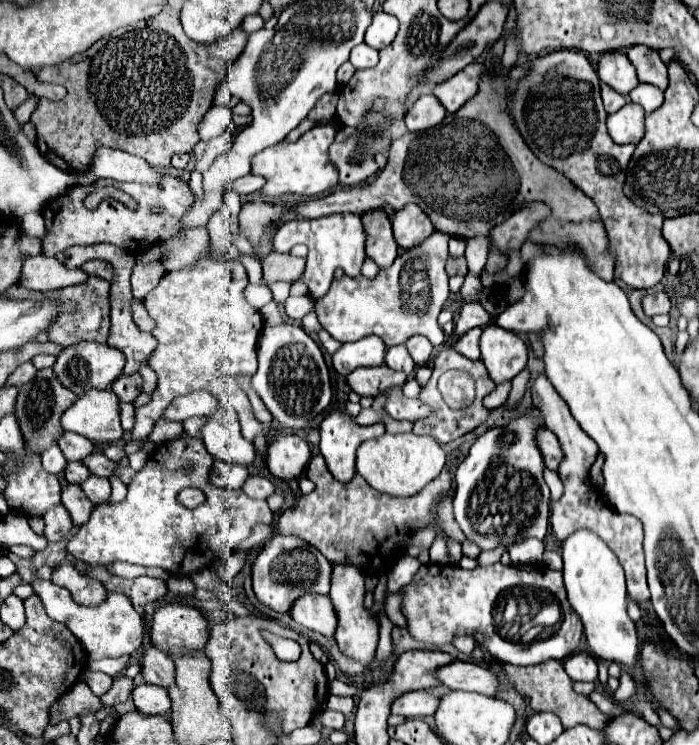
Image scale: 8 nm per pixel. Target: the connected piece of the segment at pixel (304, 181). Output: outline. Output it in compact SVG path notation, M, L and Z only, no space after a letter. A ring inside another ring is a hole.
M315 126L309 132L305 132L297 142L287 144L279 142L275 146L269 146L253 156L251 162L251 174L265 176L267 184L263 186L263 194L271 200L277 200L285 194L297 194L297 196L315 196L321 194L333 186L337 186L337 170L327 158L327 148L333 144L335 138L335 126Z

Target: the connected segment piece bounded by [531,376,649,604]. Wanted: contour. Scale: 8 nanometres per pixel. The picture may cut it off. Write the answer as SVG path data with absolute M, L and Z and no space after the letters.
M539 376L531 388L533 394L533 406L539 410L545 426L557 436L563 460L557 468L557 474L561 476L561 482L565 486L563 496L551 504L551 528L559 542L563 542L569 534L577 530L593 530L601 540L607 542L607 546L615 552L619 558L625 578L627 578L627 592L629 596L643 604L649 600L649 586L645 578L645 560L643 560L643 526L635 516L619 514L615 512L603 496L589 484L589 468L597 458L597 444L581 430L581 426L575 422L575 418L569 412L569 406L563 402L563 398L555 392L551 382L545 376Z

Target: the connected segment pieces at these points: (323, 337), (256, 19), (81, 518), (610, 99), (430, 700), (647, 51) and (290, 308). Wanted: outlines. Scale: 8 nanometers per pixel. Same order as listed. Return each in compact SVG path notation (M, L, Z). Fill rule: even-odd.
M321 330L319 332L319 340L321 340L321 344L323 344L323 348L329 352L329 354L333 354L339 346L341 346L341 342L337 342L327 330Z
M251 14L251 16L247 16L247 18L243 20L241 28L243 28L247 34L257 32L257 30L261 30L261 28L263 28L263 18L261 18L259 14Z
M65 484L61 490L61 502L69 510L73 522L77 526L83 526L89 520L89 514L93 510L93 504L89 498L85 498L85 492L77 484Z
M607 84L601 86L601 96L603 96L603 102L605 102L605 112L607 114L613 114L617 112L621 106L625 106L625 96L621 96L619 92L615 92L613 88L609 88Z
M415 690L397 698L391 706L391 712L401 714L405 718L425 718L435 714L439 702L441 702L439 694L431 690Z
M631 46L627 50L627 58L637 70L639 82L653 84L661 90L667 88L667 66L659 58L659 54L647 46Z
M289 296L285 300L285 312L291 322L301 324L301 318L313 310L313 300L309 296Z

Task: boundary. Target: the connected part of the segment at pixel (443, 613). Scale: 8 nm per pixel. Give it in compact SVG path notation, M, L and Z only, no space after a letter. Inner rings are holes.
M501 562L477 566L473 570L463 570L451 564L425 564L415 574L413 582L401 588L401 592L411 636L435 648L453 642L455 634L469 634L475 642L485 644L497 662L529 666L549 658L567 658L579 648L583 636L581 620L567 600L563 576L547 566L521 572L519 566L503 566ZM519 600L525 600L527 616L521 616L517 606ZM547 604L559 606L559 620L551 626L539 624L537 620L541 608ZM525 618L529 618L529 622L525 622Z

